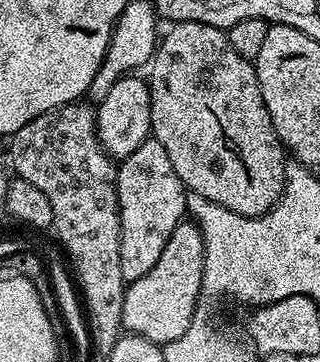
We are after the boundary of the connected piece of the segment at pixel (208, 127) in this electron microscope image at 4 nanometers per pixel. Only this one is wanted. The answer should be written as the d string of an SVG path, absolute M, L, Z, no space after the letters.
M173 22L170 27L170 30L166 34L164 31L163 37L158 41L157 53L154 54L152 63L147 70L147 81L151 92L152 137L159 144L163 144L163 149L167 151L167 157L171 159L171 165L175 168L179 180L188 193L203 196L239 216L254 218L260 214L266 214L281 199L281 194L285 190L287 151L275 132L275 124L271 124L271 112L267 112L267 104L263 104L263 92L259 92L256 65L252 61L245 59L232 47L226 31L207 24L199 24L198 22Z

